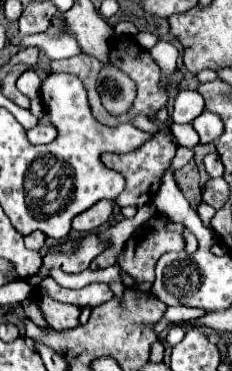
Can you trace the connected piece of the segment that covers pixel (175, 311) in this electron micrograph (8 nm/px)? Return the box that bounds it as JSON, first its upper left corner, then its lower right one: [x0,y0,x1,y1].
[154,307,206,334]

